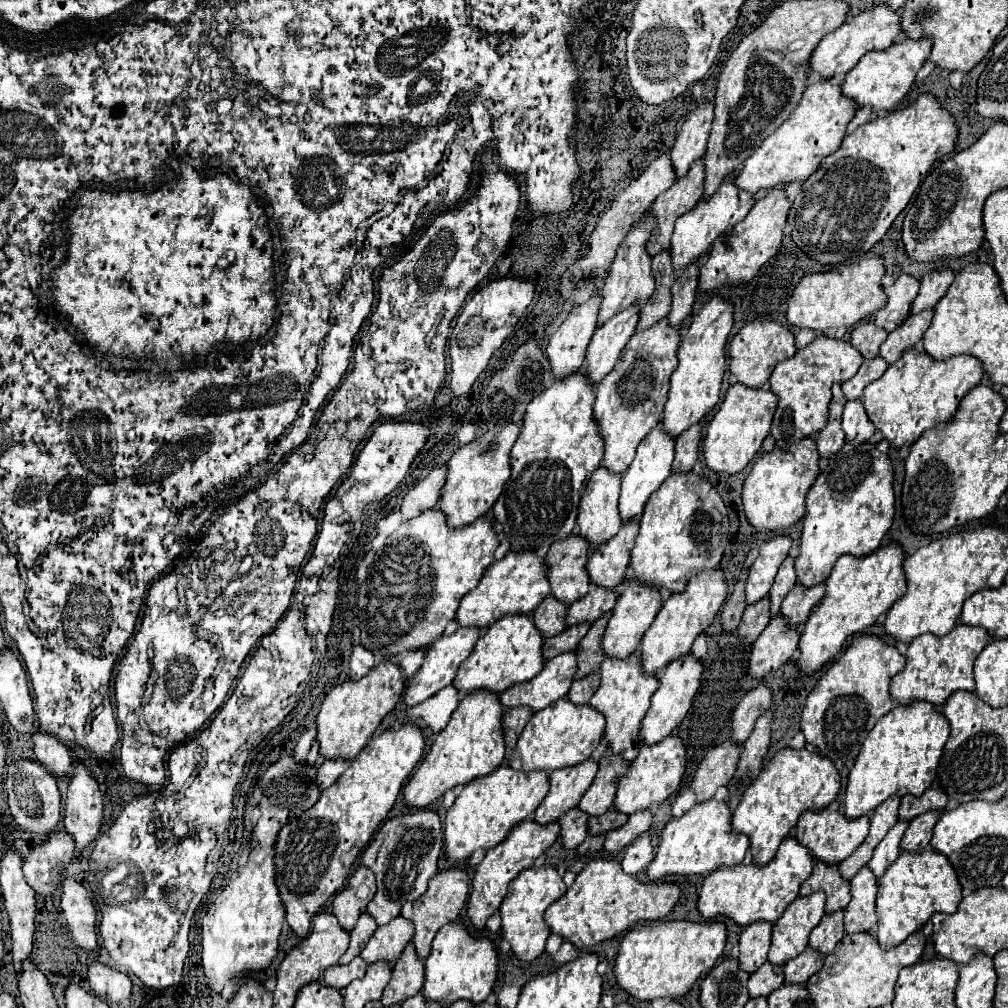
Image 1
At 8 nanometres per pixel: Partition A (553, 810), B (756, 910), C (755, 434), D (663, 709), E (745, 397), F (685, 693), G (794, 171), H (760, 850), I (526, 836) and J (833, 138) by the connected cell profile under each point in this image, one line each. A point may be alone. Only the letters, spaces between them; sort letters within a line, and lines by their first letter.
A
B
C E
D F
G J
H
I

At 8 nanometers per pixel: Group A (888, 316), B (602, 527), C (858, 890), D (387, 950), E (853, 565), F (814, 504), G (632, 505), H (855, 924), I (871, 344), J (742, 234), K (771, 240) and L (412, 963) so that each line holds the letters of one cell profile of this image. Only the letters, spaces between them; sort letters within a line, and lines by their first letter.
A
B
C H
D
E
F
G
I
J K
L

